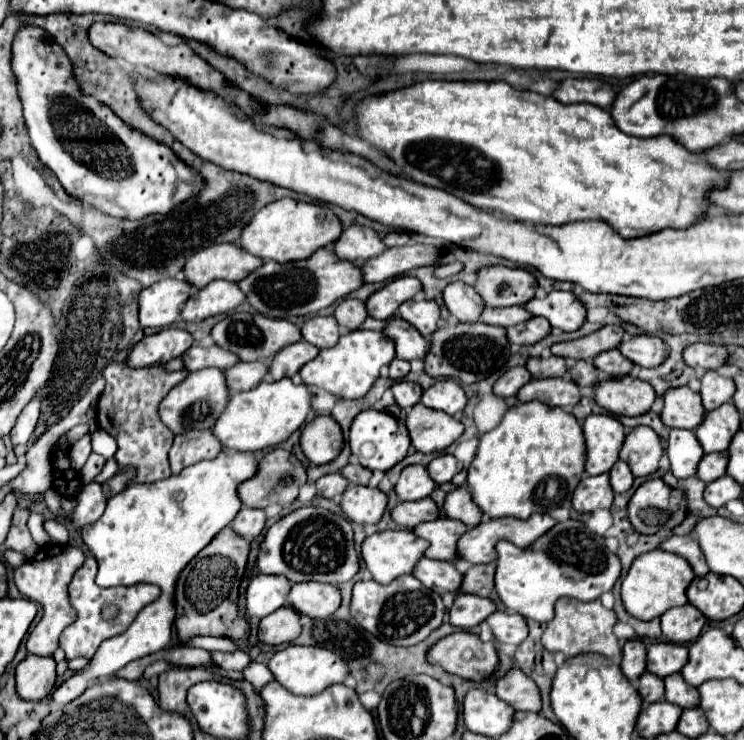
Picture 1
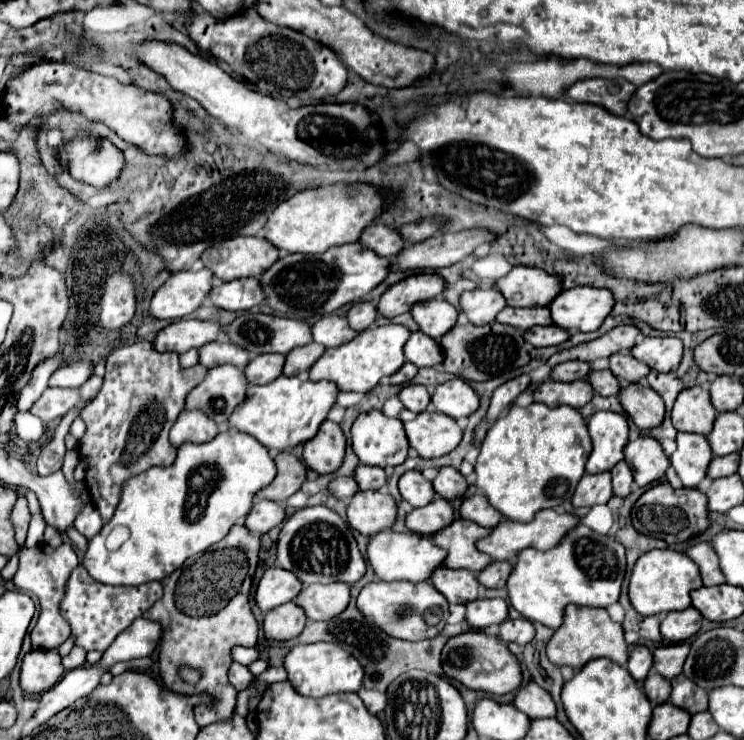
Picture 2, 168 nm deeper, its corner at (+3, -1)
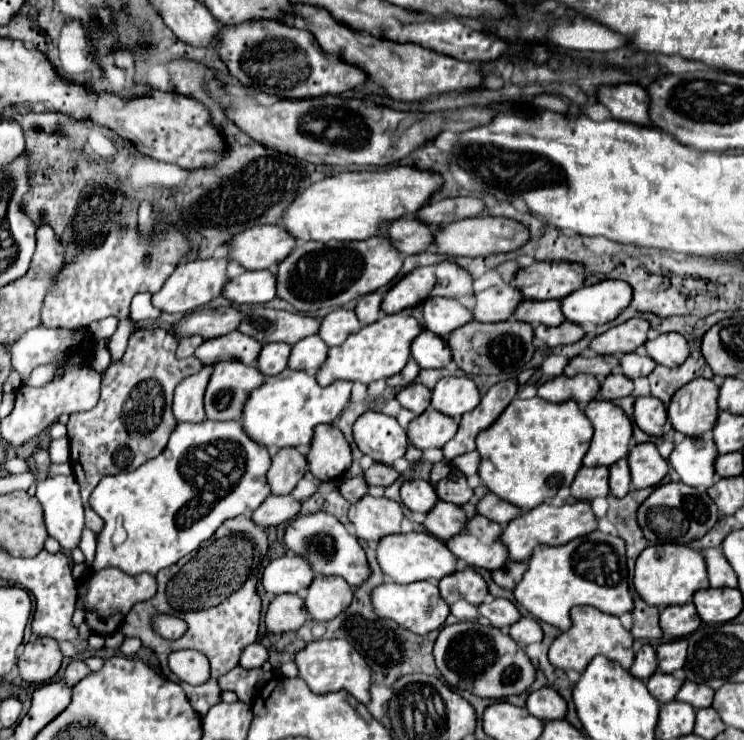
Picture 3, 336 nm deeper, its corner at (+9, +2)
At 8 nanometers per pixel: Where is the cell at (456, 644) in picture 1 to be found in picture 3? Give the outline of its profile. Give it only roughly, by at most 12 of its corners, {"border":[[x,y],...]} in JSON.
{"border":[[440,630],[434,660],[452,688],[502,700],[536,668],[504,630]]}

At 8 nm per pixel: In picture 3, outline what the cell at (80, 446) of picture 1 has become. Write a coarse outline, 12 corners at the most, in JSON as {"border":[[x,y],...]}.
{"border":[[73,475],[40,480],[48,534],[72,552],[84,530]]}

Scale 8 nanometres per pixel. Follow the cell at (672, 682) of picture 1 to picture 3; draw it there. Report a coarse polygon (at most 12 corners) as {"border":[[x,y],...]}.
{"border":[[684,682],[678,700],[708,708],[714,700],[710,686]]}

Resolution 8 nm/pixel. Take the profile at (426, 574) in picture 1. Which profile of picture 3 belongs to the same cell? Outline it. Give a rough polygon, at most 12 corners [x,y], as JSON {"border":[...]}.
{"border":[[472,568],[440,580],[448,604],[464,598],[480,606],[488,596],[486,580]]}

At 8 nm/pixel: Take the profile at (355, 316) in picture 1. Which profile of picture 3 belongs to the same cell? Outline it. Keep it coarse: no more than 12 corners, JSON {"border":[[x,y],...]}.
{"border":[[380,292],[362,296],[356,316],[362,324],[380,318]]}

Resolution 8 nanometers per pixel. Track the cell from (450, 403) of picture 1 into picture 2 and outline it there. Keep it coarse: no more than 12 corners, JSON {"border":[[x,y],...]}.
{"border":[[464,379],[436,387],[438,413],[460,419],[478,409],[478,395]]}

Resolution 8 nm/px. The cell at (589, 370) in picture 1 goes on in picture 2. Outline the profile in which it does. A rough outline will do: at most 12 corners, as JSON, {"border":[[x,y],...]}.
{"border":[[610,371],[588,373],[588,383],[600,395],[616,395],[620,385]]}

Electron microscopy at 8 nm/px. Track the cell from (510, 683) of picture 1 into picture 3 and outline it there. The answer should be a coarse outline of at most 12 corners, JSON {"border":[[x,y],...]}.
{"border":[[552,688],[528,696],[526,708],[536,718],[564,720],[566,700]]}

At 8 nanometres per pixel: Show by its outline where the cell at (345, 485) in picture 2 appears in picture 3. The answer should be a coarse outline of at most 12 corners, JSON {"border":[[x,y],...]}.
{"border":[[362,476],[344,480],[340,494],[358,502],[368,494],[368,484]]}

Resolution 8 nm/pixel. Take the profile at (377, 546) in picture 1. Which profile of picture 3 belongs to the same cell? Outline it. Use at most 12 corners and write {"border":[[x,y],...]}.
{"border":[[432,534],[386,536],[376,554],[396,584],[438,582],[456,556]]}

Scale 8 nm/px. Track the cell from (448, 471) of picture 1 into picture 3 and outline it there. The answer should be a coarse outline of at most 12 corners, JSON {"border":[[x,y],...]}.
{"border":[[464,474],[438,482],[440,500],[464,506],[474,494]]}

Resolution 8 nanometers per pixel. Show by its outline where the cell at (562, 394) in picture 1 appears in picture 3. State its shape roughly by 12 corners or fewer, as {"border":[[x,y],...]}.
{"border":[[592,374],[556,376],[538,386],[548,402],[588,404],[600,392]]}

